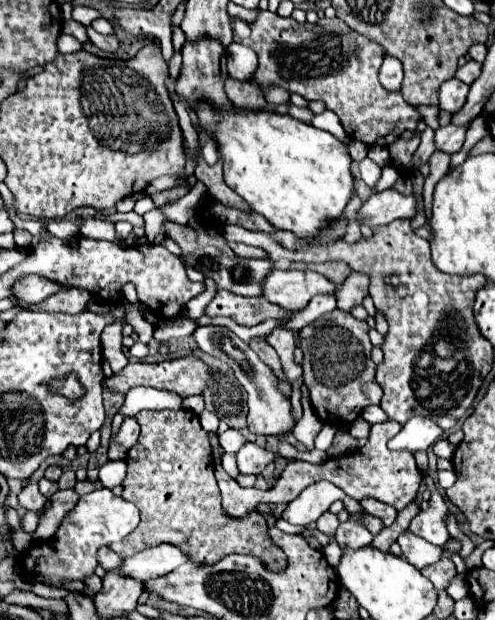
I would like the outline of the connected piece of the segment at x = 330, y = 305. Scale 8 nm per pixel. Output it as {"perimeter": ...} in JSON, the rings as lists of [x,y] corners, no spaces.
{"perimeter":[[[328,293],[328,295],[316,295],[312,297],[312,301],[300,311],[294,315],[292,321],[286,323],[286,327],[292,327],[292,329],[302,329],[304,325],[312,323],[314,319],[322,317],[324,313],[330,313],[336,309],[336,293]]]}

